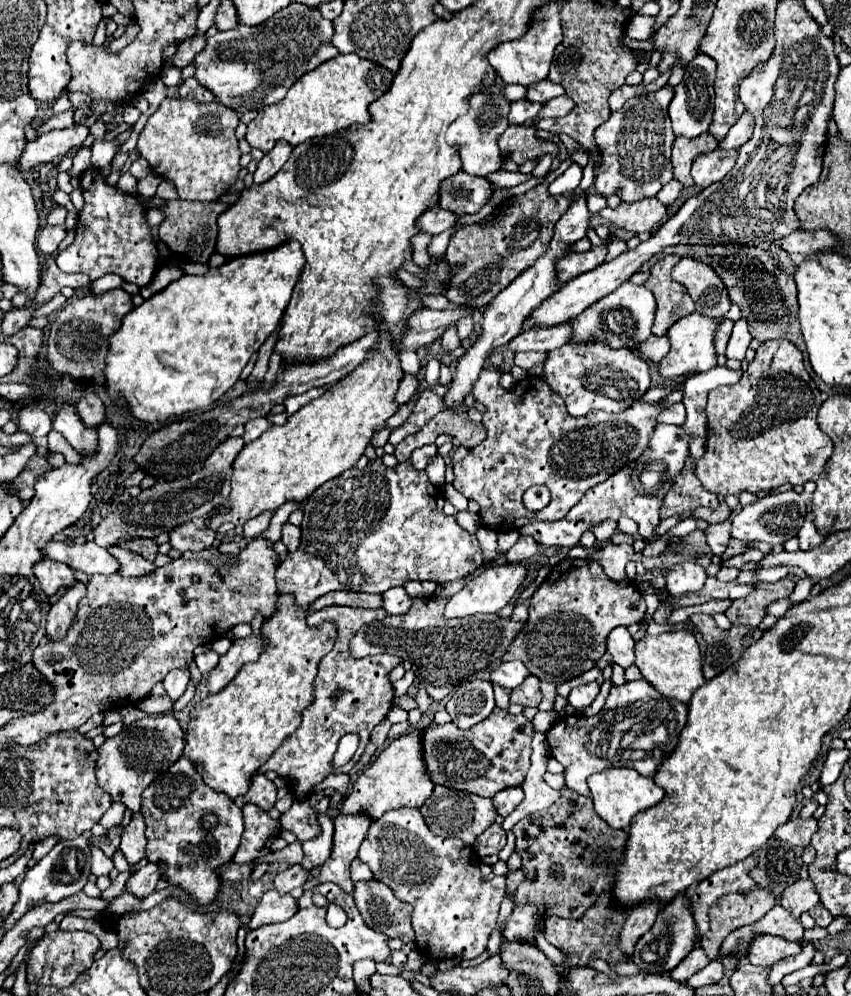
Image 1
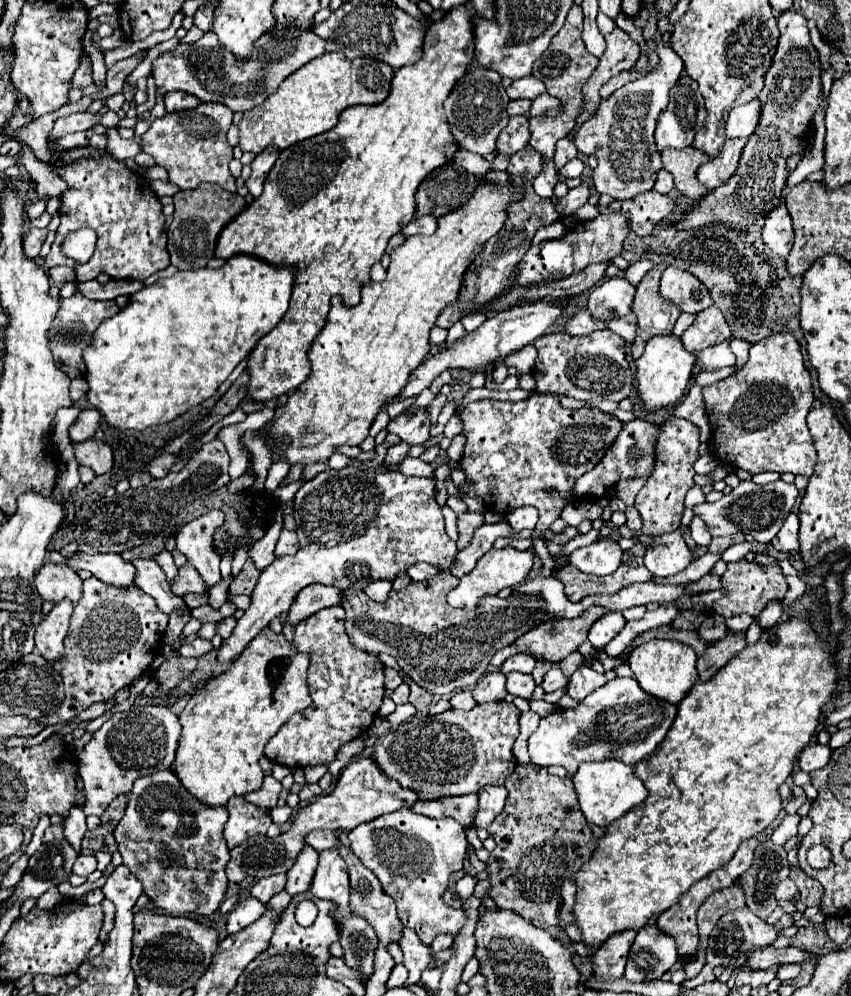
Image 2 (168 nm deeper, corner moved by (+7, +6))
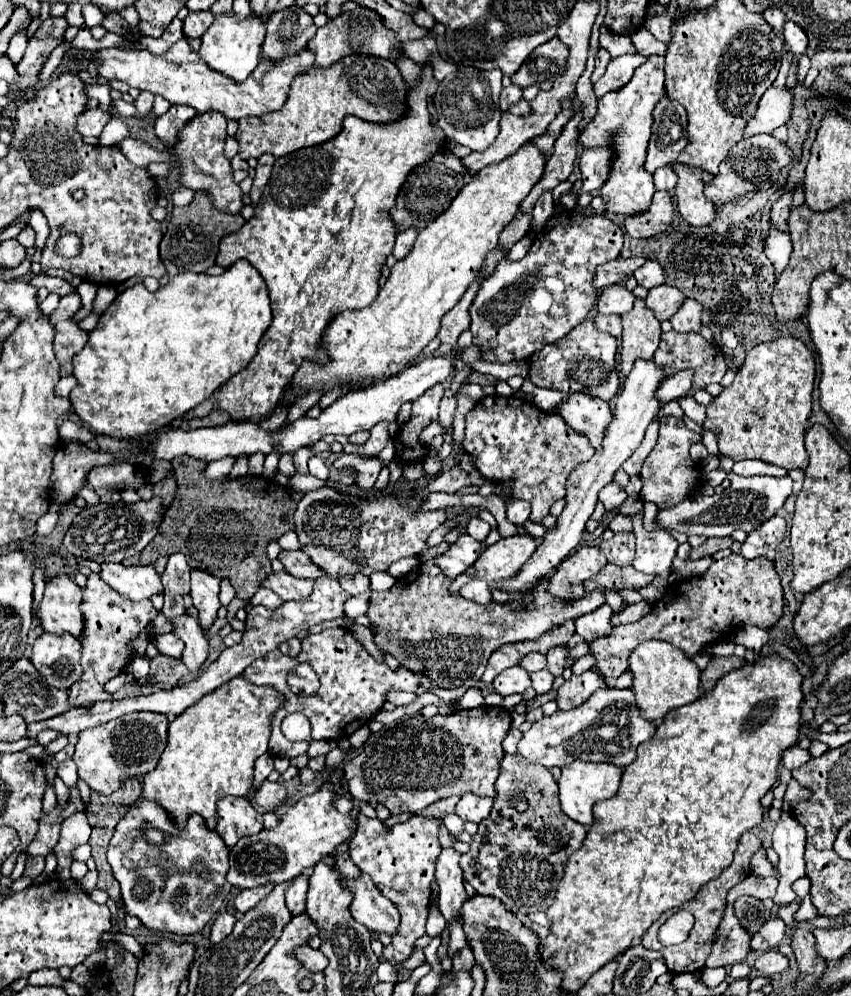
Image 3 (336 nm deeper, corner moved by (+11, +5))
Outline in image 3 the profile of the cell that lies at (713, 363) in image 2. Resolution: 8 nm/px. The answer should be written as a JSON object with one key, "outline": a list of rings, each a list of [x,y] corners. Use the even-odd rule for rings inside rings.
{"outline":[[[679,371],[677,375],[665,379],[657,387],[657,399],[661,403],[669,403],[673,399],[679,399],[679,397],[687,395],[689,389],[691,389],[691,371]]]}

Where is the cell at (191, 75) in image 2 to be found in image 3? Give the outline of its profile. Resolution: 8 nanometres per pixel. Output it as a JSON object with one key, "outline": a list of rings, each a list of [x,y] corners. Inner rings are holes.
{"outline":[[[179,39],[163,55],[153,55],[149,51],[139,51],[139,49],[113,47],[113,49],[97,49],[97,51],[87,51],[87,49],[73,51],[71,57],[93,63],[97,67],[99,77],[107,81],[111,79],[125,81],[129,87],[137,87],[141,91],[151,91],[153,95],[161,95],[173,105],[189,105],[197,113],[219,111],[221,115],[225,115],[225,119],[241,119],[249,115],[259,117],[269,111],[281,109],[283,103],[287,101],[291,81],[313,67],[313,53],[309,53],[309,49],[297,55],[297,59],[289,59],[289,63],[281,63],[281,67],[269,67],[269,63],[261,59],[253,75],[249,75],[245,83],[237,85],[231,79],[225,79],[225,75],[217,75],[217,71],[209,71],[209,67],[201,67],[201,63],[197,63],[197,53],[191,51],[187,39]]]}

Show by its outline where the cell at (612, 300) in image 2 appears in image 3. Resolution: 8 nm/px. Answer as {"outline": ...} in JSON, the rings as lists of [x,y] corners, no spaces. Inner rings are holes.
{"outline":[[[619,283],[601,291],[601,295],[597,297],[597,309],[603,315],[623,315],[633,309],[633,301],[633,293]]]}

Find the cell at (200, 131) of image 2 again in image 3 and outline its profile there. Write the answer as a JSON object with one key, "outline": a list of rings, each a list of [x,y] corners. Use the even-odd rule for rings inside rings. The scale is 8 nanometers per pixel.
{"outline":[[[209,111],[197,115],[191,123],[185,125],[185,129],[179,133],[179,143],[173,147],[173,153],[177,155],[179,161],[181,185],[209,195],[215,209],[235,215],[241,211],[243,201],[241,201],[241,189],[233,181],[231,163],[223,155],[225,137],[227,137],[227,119],[221,117],[217,111]]]}

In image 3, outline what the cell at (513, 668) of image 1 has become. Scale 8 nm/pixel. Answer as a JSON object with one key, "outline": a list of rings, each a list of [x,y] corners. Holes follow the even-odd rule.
{"outline":[[[529,653],[529,655],[525,655],[525,659],[523,659],[519,665],[521,665],[521,667],[525,667],[529,673],[535,673],[535,671],[545,669],[547,659],[545,659],[545,655],[543,655],[543,653]]]}

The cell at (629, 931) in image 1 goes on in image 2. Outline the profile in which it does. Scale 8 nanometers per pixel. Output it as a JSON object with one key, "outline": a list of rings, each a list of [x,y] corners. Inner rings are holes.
{"outline":[[[623,930],[609,936],[593,954],[593,970],[601,974],[601,978],[619,978],[623,976],[629,948],[635,940],[637,930]]]}

